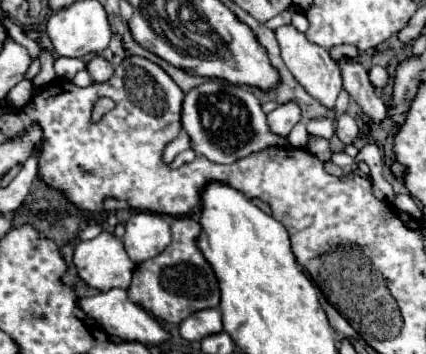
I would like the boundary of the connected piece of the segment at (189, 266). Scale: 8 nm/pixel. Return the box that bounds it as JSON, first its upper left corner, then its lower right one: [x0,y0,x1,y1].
[129,218,219,324]

